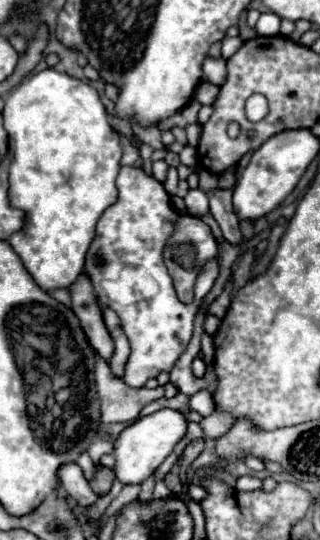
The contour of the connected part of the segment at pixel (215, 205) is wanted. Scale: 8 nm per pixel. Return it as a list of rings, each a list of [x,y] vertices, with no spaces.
[[[218,188],[212,194],[208,194],[208,198],[210,198],[210,212],[216,218],[224,234],[224,240],[232,246],[238,246],[242,242],[242,234],[238,228],[238,216],[232,208],[232,188],[230,190]]]

